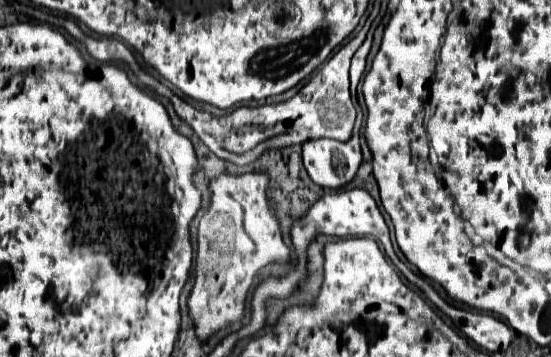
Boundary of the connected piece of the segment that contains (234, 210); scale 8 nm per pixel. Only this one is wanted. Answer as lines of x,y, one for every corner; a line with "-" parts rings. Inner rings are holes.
226,173
212,179
208,187
212,193
212,205
198,225
196,285
188,299
190,317
202,341
238,321
244,313
244,301
254,283
254,275
268,263
286,263
290,253
266,199
266,173

